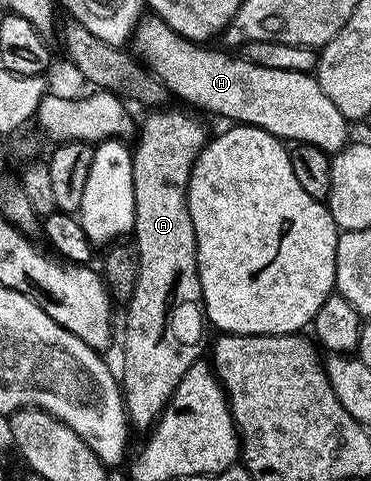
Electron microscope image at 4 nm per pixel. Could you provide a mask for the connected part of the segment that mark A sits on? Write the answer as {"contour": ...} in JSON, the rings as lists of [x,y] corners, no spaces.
{"contour":[[[159,109],[151,115],[147,120],[142,121],[141,130],[137,135],[137,142],[134,144],[133,154],[135,164],[133,165],[133,189],[135,190],[135,229],[133,232],[133,246],[139,253],[139,277],[136,281],[136,291],[127,311],[127,332],[123,335],[123,375],[121,371],[121,386],[123,389],[123,402],[127,405],[127,414],[129,423],[136,432],[143,431],[147,433],[158,423],[163,410],[169,405],[169,401],[173,397],[173,393],[177,393],[177,385],[181,385],[181,381],[185,381],[185,373],[189,373],[189,369],[193,369],[193,365],[200,362],[203,351],[203,323],[205,327],[205,308],[203,305],[203,277],[201,274],[201,256],[199,253],[199,242],[197,241],[197,233],[193,225],[193,217],[189,213],[189,205],[187,204],[187,186],[191,183],[191,170],[195,167],[196,160],[199,159],[200,153],[205,150],[209,142],[209,134],[207,135],[207,127],[199,119],[194,119],[191,115],[186,115],[183,111],[167,111],[168,109]]]}

